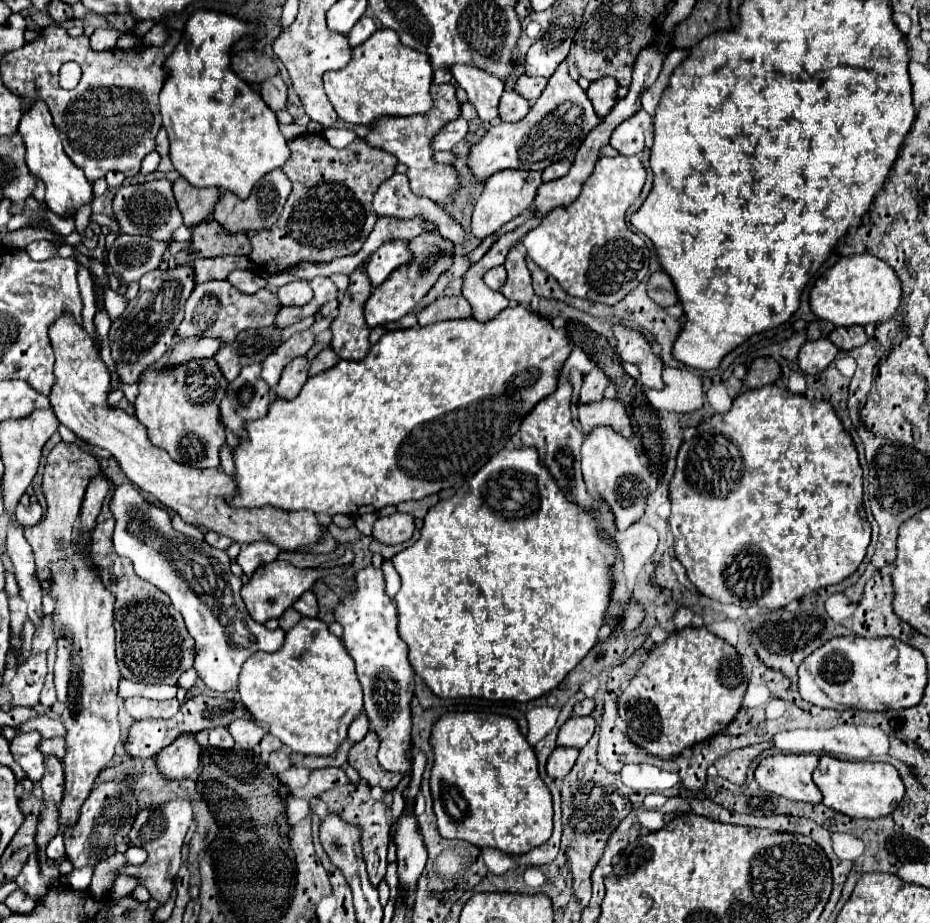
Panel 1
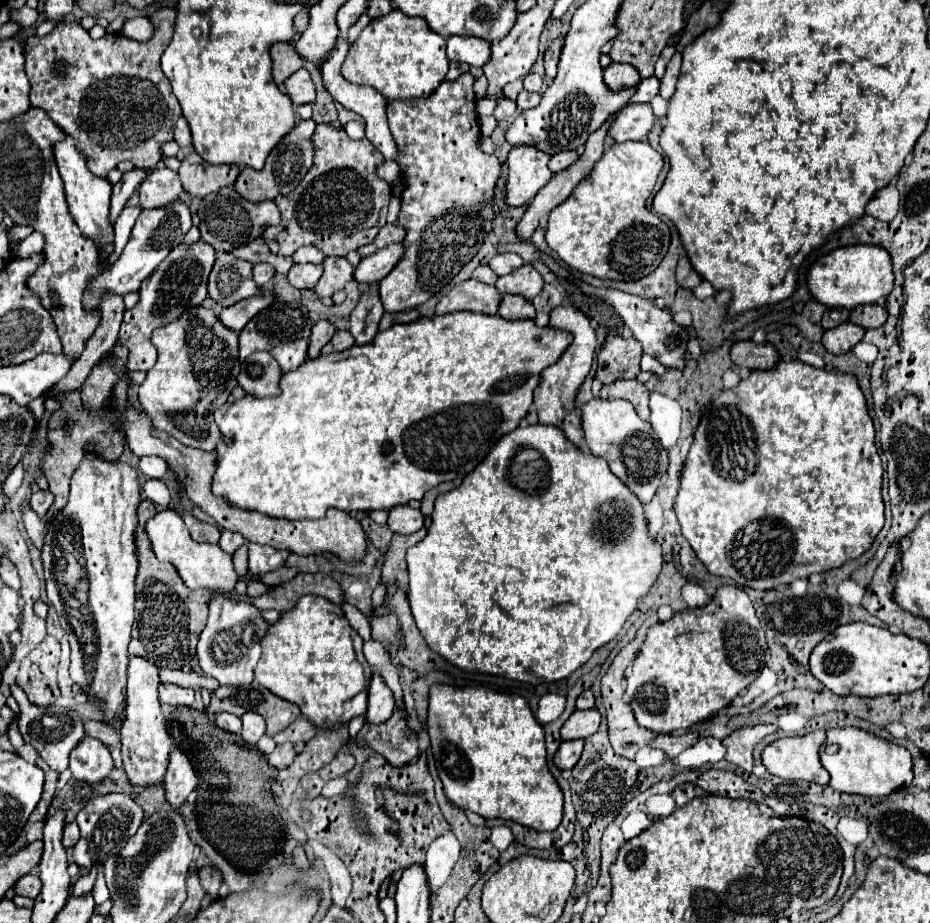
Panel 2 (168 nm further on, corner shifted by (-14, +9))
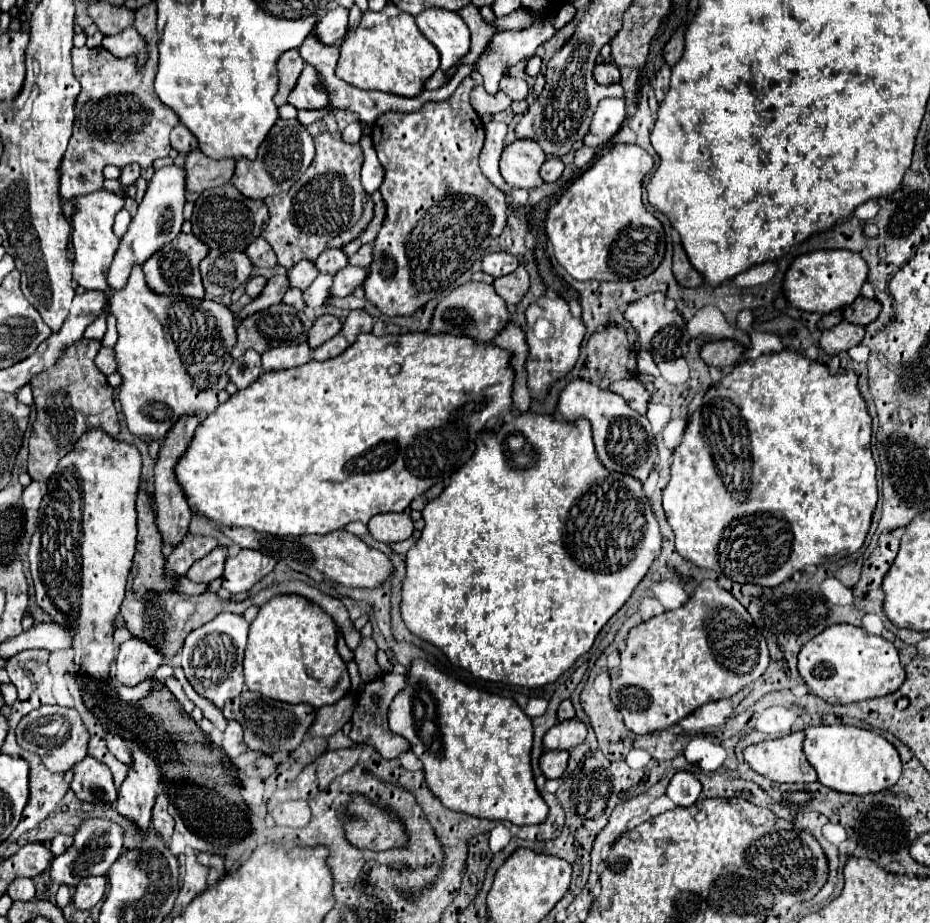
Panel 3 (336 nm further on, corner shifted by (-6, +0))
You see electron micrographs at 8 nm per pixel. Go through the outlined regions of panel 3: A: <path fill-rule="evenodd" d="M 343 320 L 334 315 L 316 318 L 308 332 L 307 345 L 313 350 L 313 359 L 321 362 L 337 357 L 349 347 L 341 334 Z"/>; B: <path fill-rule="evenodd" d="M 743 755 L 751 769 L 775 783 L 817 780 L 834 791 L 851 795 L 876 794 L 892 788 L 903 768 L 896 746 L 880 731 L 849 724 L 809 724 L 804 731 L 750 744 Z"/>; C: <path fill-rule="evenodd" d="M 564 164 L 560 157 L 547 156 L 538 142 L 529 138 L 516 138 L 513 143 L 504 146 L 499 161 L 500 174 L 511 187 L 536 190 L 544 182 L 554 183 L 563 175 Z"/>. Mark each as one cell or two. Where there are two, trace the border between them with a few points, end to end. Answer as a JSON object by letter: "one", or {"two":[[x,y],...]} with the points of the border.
{"A":{"two":[[340,334],[338,333],[328,338],[313,350]]},"B":{"two":[[803,731],[802,751],[813,768],[817,779]]},"C":{"two":[[548,157],[540,165],[538,172],[539,176],[545,181]]}}

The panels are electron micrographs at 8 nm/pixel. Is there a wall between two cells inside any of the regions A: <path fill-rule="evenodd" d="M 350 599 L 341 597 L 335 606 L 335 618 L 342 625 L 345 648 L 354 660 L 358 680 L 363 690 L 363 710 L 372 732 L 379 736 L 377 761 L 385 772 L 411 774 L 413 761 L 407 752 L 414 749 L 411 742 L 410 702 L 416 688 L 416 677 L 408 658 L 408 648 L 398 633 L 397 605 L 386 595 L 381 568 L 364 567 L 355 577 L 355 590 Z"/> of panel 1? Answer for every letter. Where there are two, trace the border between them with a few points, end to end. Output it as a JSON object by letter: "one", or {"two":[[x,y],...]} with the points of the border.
{"A":"one"}

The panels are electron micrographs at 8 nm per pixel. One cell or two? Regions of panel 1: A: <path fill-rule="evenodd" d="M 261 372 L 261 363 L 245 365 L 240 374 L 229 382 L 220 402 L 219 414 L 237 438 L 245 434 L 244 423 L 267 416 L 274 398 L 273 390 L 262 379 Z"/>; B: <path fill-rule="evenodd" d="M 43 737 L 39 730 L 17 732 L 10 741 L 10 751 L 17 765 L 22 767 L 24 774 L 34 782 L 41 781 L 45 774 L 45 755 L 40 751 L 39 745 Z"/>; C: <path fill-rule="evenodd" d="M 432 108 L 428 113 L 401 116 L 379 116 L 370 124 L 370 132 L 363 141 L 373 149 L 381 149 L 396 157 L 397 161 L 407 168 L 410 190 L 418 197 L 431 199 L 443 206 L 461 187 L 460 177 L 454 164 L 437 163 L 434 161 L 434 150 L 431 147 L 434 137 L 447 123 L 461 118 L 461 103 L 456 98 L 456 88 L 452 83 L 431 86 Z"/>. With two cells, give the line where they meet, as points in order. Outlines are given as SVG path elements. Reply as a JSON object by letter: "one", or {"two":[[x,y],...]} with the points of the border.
{"A":"one","B":"one","C":"one"}

